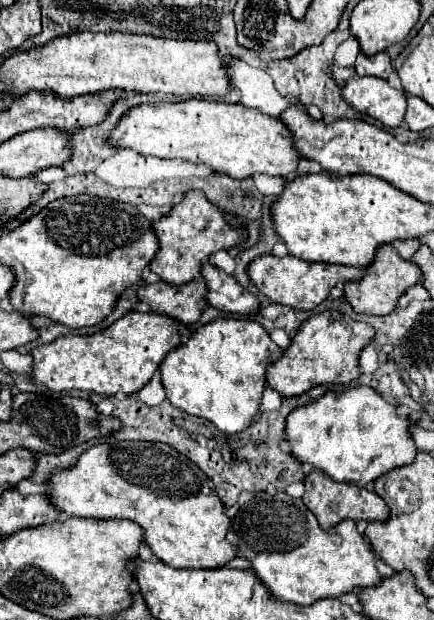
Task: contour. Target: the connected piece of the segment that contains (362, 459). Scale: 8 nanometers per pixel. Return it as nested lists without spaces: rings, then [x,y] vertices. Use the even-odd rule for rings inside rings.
[[[358,386],[342,394],[328,392],[316,402],[294,410],[286,420],[292,454],[326,472],[336,482],[366,486],[392,468],[410,464],[418,448],[410,434],[412,420],[400,416],[374,388]]]

